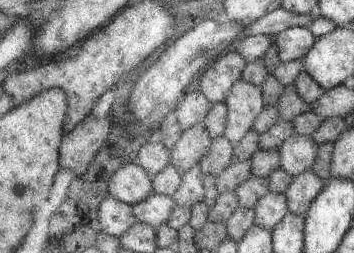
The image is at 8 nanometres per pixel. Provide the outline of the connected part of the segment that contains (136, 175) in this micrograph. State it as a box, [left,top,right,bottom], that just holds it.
[107,161,152,206]

